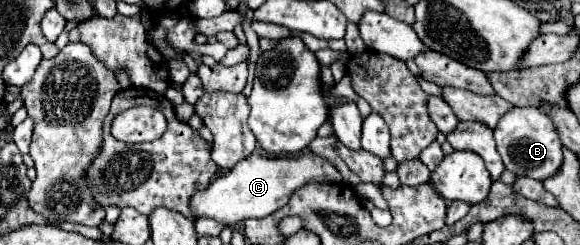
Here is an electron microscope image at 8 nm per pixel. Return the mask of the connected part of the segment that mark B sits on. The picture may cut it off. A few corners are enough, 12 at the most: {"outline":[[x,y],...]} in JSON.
{"outline":[[511,107],[493,133],[511,173],[545,179],[561,141],[537,107]]}

